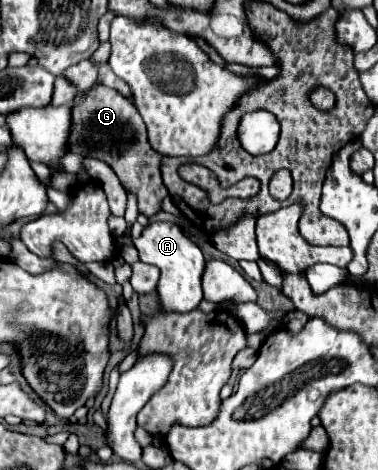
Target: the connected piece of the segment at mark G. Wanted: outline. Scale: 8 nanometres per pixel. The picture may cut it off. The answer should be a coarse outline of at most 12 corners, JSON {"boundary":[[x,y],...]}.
{"boundary":[[110,87],[72,107],[68,151],[102,159],[138,211],[168,195],[138,109]]}

